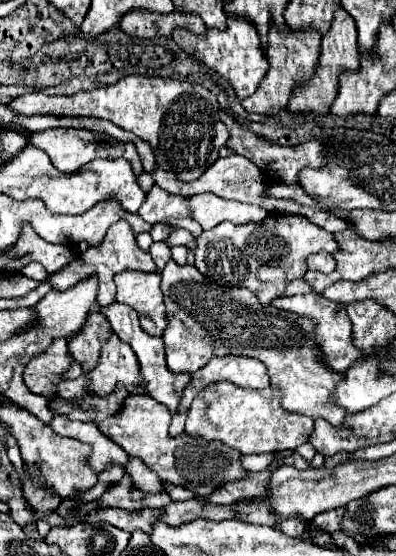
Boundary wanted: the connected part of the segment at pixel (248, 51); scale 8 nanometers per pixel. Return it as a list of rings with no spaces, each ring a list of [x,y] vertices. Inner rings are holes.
[[[228,19],[226,31],[208,29],[206,37],[190,35],[188,31],[176,31],[172,37],[186,55],[202,61],[206,67],[214,69],[220,77],[228,79],[240,101],[250,97],[258,89],[260,81],[266,77],[268,59],[266,59],[262,47],[258,47],[258,33],[254,31],[254,27],[250,27],[250,23],[242,23],[242,19]]]

